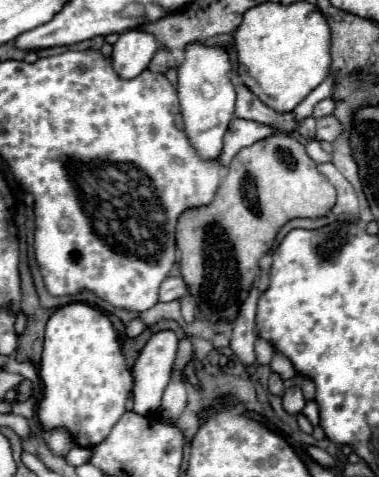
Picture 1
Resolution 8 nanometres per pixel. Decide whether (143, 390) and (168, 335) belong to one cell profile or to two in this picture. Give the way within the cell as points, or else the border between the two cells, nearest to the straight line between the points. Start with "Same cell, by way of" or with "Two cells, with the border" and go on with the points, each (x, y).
Same cell, by way of (150, 383), (164, 364)

